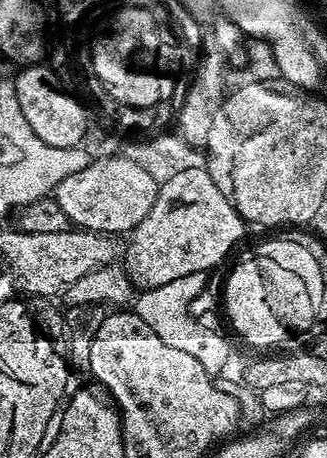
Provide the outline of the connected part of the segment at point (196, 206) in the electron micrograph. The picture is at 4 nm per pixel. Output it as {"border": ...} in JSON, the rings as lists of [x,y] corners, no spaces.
{"border":[[[205,167],[189,168],[173,178],[169,178],[157,187],[154,205],[146,214],[141,224],[129,233],[125,243],[122,264],[132,285],[139,291],[153,290],[170,284],[171,281],[188,276],[191,272],[211,271],[210,268],[219,264],[236,245],[244,238],[246,223],[240,213],[218,192],[218,184],[214,184]]]}

